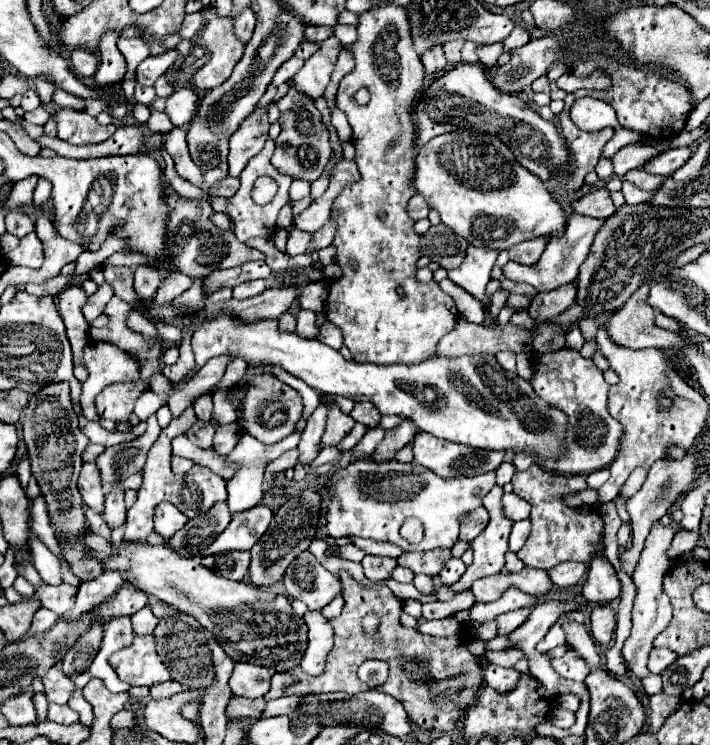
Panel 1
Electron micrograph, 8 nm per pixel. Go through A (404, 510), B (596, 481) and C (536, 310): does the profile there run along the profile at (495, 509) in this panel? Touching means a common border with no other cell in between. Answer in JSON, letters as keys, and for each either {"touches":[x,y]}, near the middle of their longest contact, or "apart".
{"A":{"touches":[486,494]},"B":"apart","C":"apart"}

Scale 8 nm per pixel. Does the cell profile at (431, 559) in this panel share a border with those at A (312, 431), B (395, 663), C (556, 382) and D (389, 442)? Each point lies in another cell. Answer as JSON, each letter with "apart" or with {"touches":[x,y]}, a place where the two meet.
{"A":"apart","B":"apart","C":"apart","D":"apart"}

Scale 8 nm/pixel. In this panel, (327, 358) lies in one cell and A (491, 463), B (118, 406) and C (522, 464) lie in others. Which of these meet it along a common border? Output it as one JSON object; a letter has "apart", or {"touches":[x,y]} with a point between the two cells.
{"A":{"touches":[463,443]},"B":"apart","C":{"touches":[524,450]}}

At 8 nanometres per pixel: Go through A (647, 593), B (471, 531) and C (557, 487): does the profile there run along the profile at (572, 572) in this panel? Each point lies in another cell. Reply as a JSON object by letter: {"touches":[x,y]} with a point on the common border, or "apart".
{"A":"apart","B":"apart","C":{"touches":[567,561]}}

